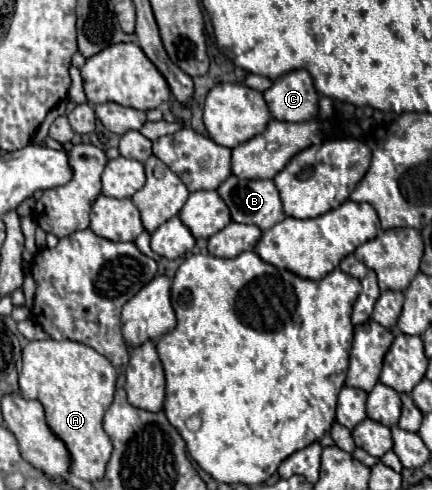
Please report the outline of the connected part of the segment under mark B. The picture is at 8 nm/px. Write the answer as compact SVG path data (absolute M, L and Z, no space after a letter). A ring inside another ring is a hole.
M229 176L217 190L235 222L255 224L265 232L285 218L273 180L239 180Z

